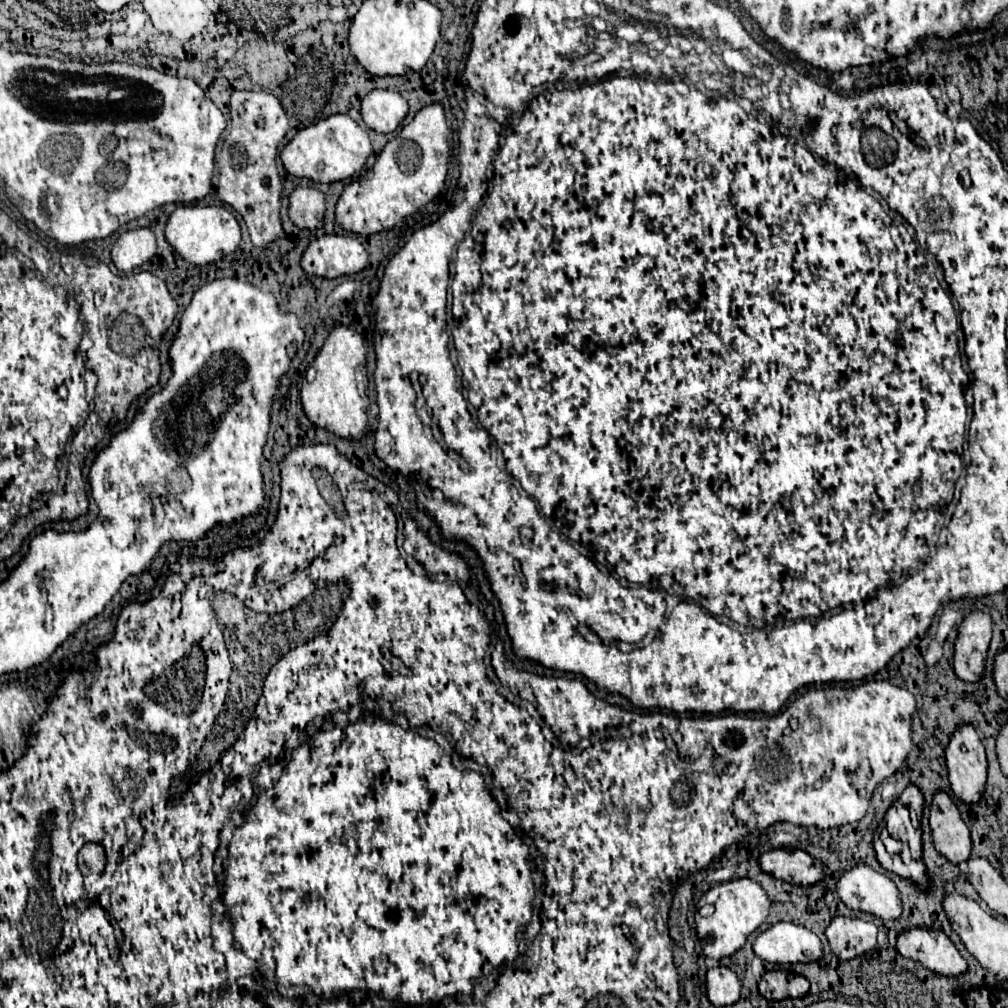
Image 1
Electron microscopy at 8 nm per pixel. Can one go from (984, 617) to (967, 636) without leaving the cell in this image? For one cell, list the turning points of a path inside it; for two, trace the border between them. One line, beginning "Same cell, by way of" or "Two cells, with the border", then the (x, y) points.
Same cell, by way of (974, 629)

